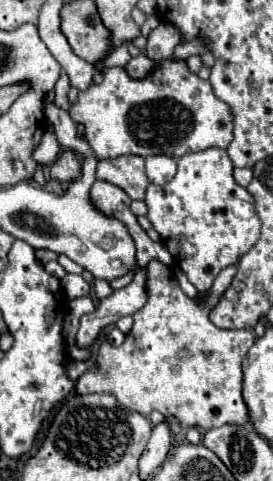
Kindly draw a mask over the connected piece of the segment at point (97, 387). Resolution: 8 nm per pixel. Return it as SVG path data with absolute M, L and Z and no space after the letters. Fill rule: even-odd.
M154 259L146 269L150 297L146 305L134 313L132 331L118 349L102 343L96 359L98 371L80 375L76 393L112 393L118 395L120 405L126 409L140 415L148 415L156 409L166 417L176 417L182 427L202 427L208 431L226 423L248 423L248 411L242 401L242 359L256 337L251 329L218 329L208 319L210 309L228 289L236 265L226 267L216 277L204 299L188 297L168 265ZM104 349L110 349L110 353L106 355Z

